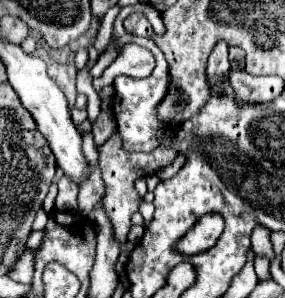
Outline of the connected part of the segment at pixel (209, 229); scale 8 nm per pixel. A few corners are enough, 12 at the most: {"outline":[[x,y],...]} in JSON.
{"outline":[[206,214],[178,240],[180,254],[200,254],[224,230],[220,214]]}

